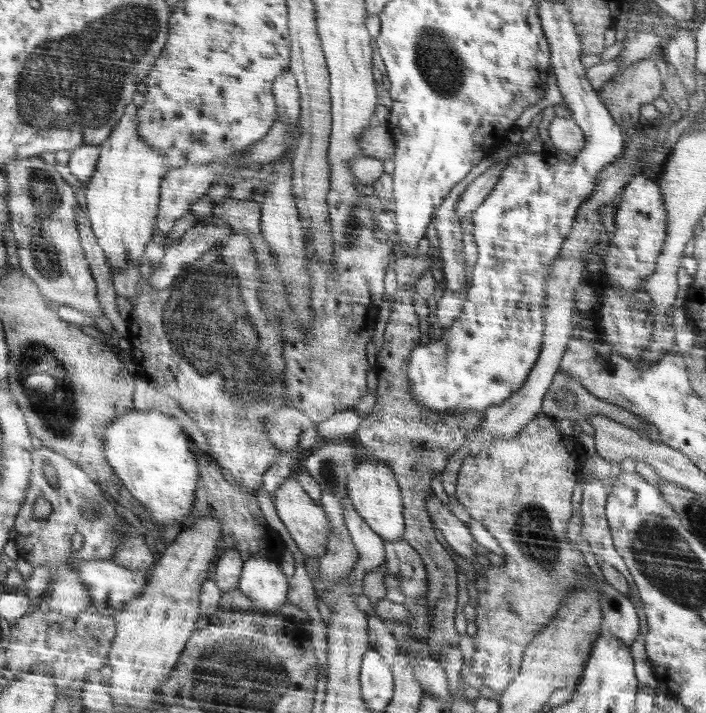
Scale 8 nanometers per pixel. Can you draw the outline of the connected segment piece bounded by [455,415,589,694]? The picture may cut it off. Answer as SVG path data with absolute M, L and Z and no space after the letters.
M539 415L514 438L494 438L486 449L462 461L456 483L456 500L496 539L504 558L504 565L498 566L496 572L500 578L480 578L478 575L474 583L479 599L473 602L477 631L473 637L475 652L471 671L482 679L483 686L495 693L502 693L517 678L525 651L534 637L557 616L559 606L578 588L579 578L589 574L579 548L570 545L566 536L568 520L572 518L570 496L586 459L586 450L576 435L563 434L555 420Z

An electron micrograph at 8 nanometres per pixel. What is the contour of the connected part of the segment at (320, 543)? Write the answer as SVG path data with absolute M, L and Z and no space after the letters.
M294 475L288 477L274 493L274 506L299 550L308 557L320 558L328 552L328 538L332 530L332 523L329 522L324 507L315 499L310 498L309 493L304 488L300 488L300 485L298 480L294 480Z

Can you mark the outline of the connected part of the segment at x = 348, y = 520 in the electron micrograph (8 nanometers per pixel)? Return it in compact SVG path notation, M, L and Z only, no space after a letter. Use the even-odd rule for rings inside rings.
M348 496L344 498L345 525L349 529L359 560L352 570L350 589L355 595L363 594L363 578L367 572L385 564L385 540L378 536L356 512Z

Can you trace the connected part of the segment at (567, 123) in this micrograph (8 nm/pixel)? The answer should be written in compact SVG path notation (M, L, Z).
M555 116L552 119L548 133L556 150L563 152L570 159L585 148L585 135L573 117L570 119Z

